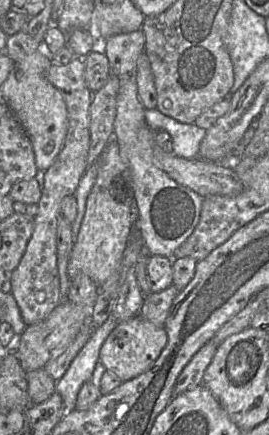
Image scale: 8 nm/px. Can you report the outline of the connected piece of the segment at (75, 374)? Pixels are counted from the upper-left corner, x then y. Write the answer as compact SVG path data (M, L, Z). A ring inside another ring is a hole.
M111 315L99 328L95 328L62 378L56 381L55 389L62 398L65 412L76 408L78 392L84 382L91 380L96 363L99 361L100 349L117 324L118 321Z

